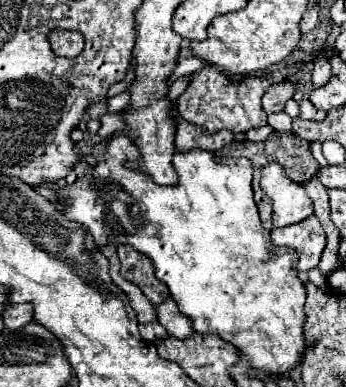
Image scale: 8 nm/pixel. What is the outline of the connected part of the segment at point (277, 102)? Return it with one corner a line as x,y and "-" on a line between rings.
285,80
285,82
279,82
279,84
271,84
265,90
265,94
263,94
263,110
267,114
281,112
285,108
285,102
289,98
293,98
293,94
295,94
297,88
299,86
295,82
291,82
291,80

